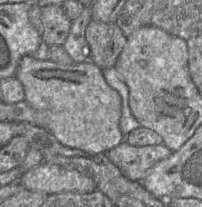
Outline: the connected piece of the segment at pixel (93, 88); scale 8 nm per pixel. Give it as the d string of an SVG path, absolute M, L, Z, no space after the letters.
M24 56L17 68L17 78L24 88L25 101L34 109L46 113L46 130L61 144L92 153L106 153L125 140L120 130L122 99L105 80L103 70L90 60L63 65L50 60Z

